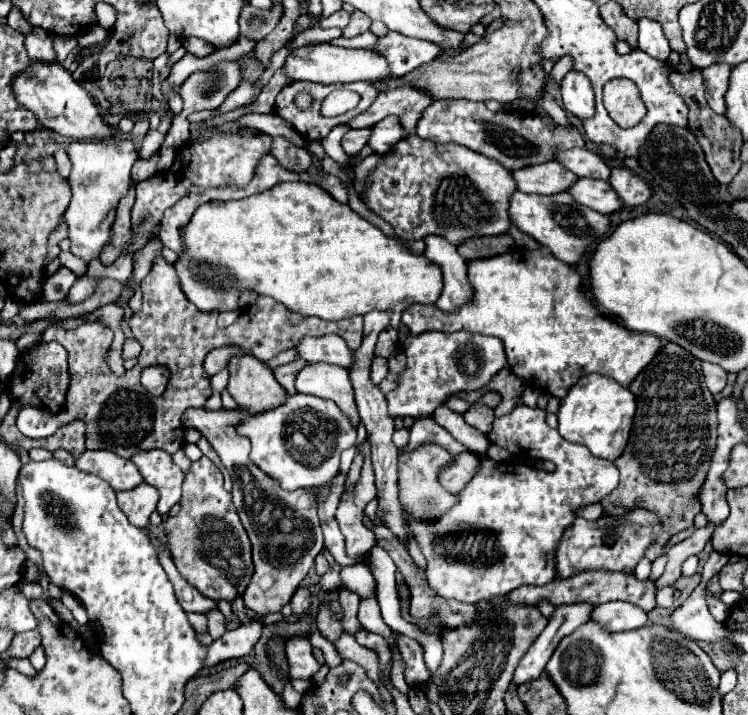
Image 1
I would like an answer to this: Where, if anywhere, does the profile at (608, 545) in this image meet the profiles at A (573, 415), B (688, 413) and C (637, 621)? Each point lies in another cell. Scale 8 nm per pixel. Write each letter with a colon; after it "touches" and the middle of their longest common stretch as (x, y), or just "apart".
A: apart
B: touches (648, 511)
C: apart

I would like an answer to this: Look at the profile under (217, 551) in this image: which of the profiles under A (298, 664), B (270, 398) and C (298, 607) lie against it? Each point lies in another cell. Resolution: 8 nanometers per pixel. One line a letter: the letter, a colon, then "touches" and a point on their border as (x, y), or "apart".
A: apart
B: apart
C: apart

